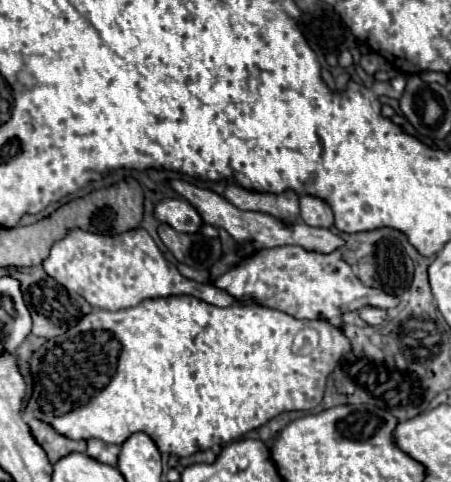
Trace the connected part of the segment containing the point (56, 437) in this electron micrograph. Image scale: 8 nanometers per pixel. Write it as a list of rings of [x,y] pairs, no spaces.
[[[30,414],[24,416],[24,422],[28,424],[34,440],[44,448],[44,452],[52,464],[56,464],[60,458],[64,458],[72,452],[86,452],[86,442],[70,442],[70,438],[62,438],[52,426],[38,422],[38,418],[30,418]]]

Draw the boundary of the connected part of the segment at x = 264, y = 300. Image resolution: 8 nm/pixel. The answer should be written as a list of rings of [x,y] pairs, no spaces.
[[[282,246],[270,250],[256,250],[232,270],[214,280],[214,286],[228,292],[240,304],[262,304],[282,310],[298,320],[338,320],[344,312],[354,312],[364,306],[394,308],[398,298],[382,294],[382,290],[366,288],[358,282],[354,270],[340,260],[340,252],[316,254],[300,246]]]

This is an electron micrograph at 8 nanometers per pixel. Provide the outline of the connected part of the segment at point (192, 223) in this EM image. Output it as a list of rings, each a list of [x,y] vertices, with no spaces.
[[[184,198],[162,200],[156,206],[156,218],[160,222],[170,224],[174,230],[186,232],[186,234],[196,234],[204,224],[204,220],[196,212],[196,208],[190,202],[186,202]]]

